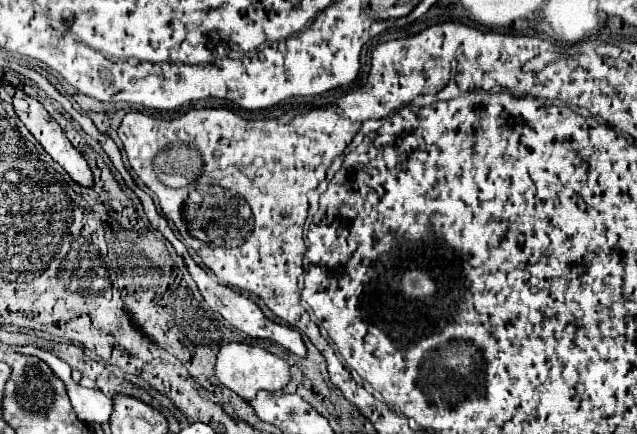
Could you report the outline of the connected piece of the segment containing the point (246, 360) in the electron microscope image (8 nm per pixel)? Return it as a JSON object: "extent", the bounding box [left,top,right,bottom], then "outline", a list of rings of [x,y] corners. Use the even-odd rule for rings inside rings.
{"extent":[215,343,289,401],"outline":[[[227,343],[227,345],[223,345],[217,353],[215,373],[217,373],[219,381],[225,387],[235,391],[245,401],[251,401],[251,397],[255,397],[255,393],[259,389],[279,391],[289,383],[289,365],[287,365],[287,361],[279,359],[277,355],[269,353],[263,347],[255,347],[255,345],[247,345],[247,343]]]}

